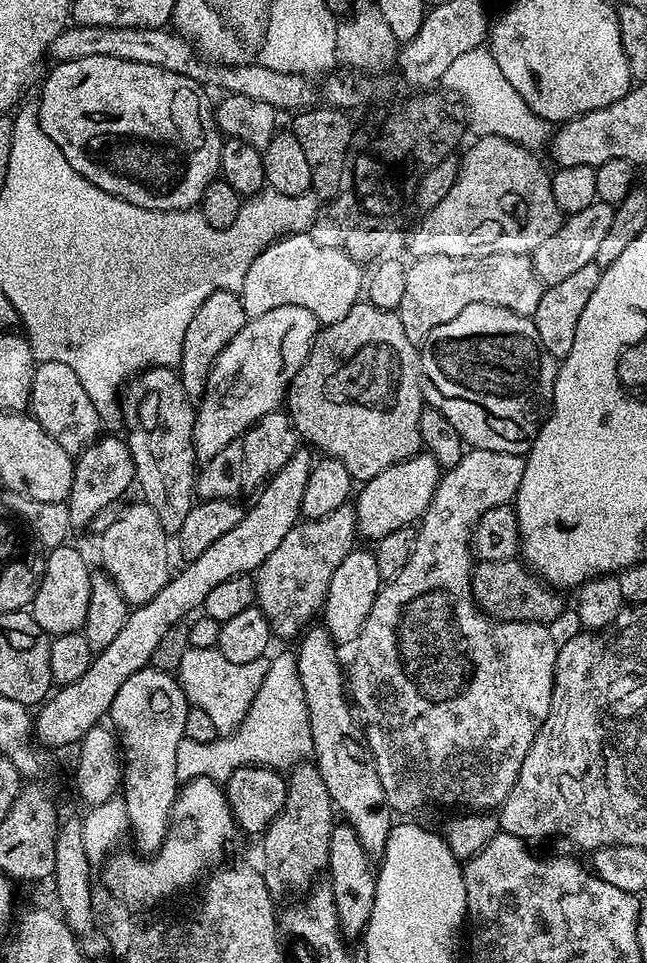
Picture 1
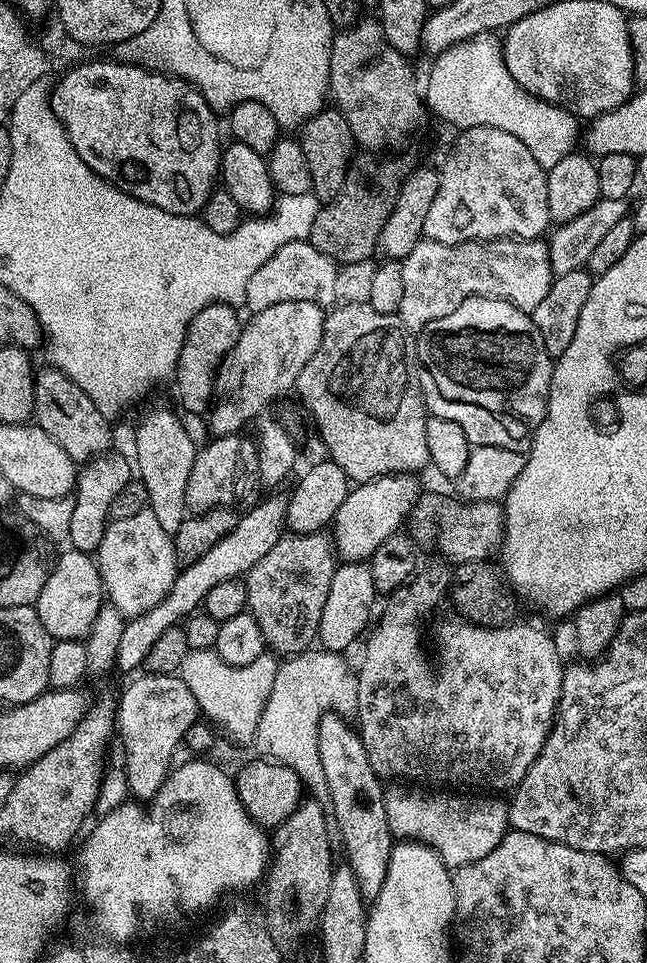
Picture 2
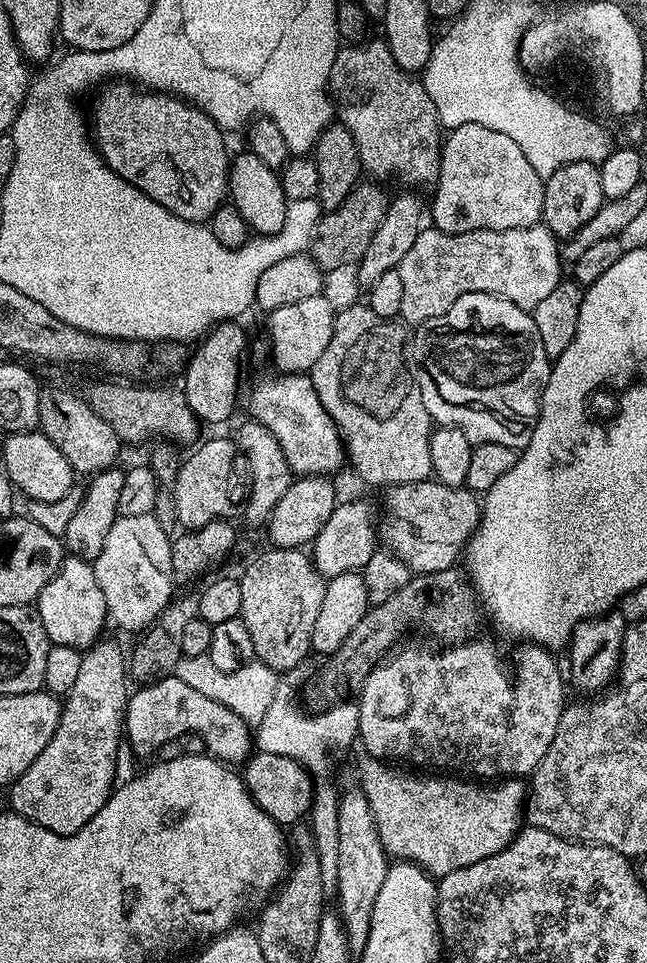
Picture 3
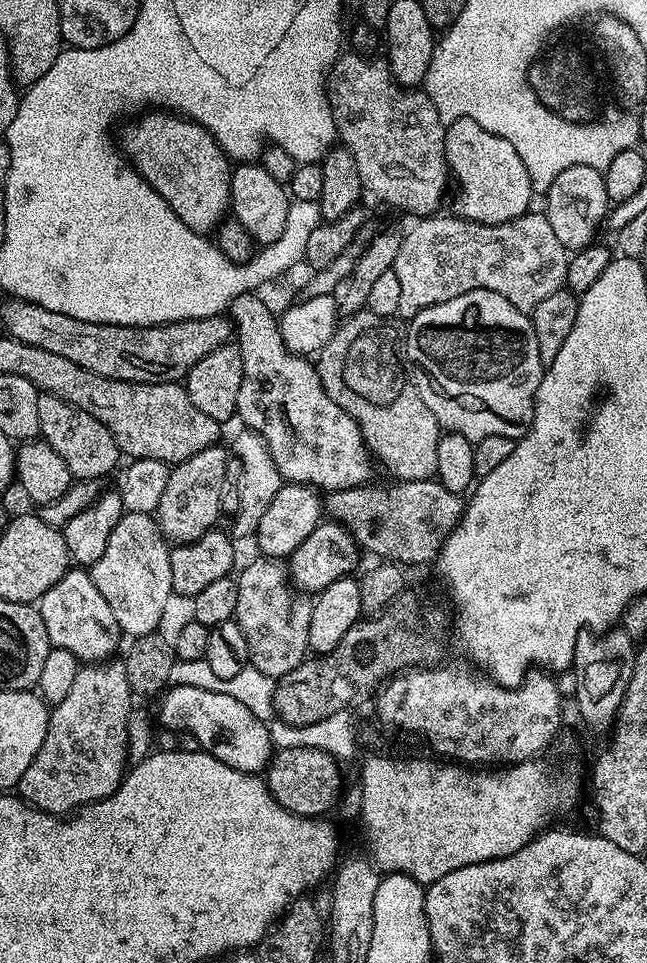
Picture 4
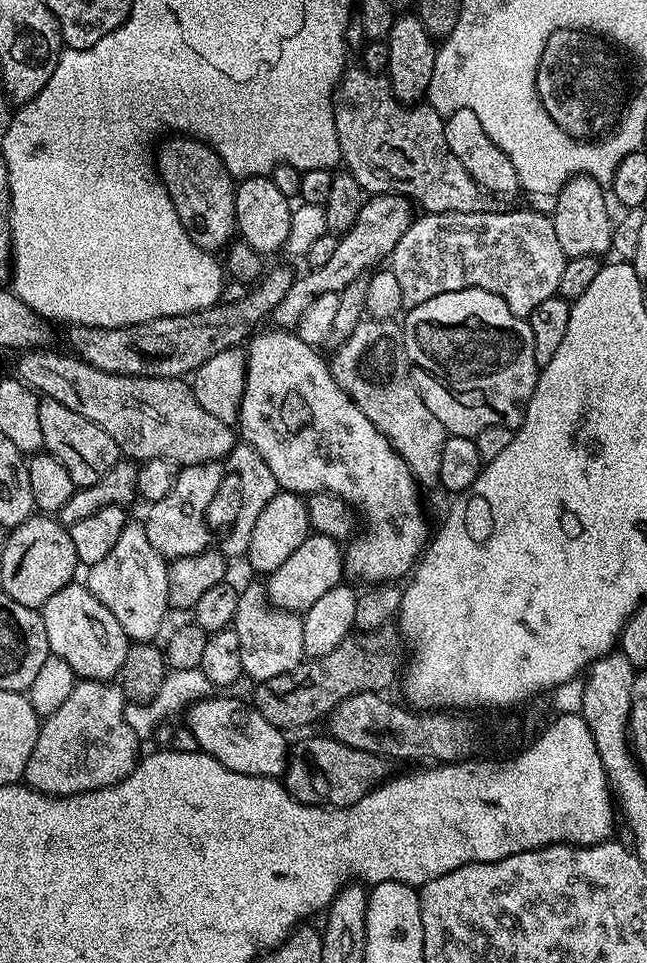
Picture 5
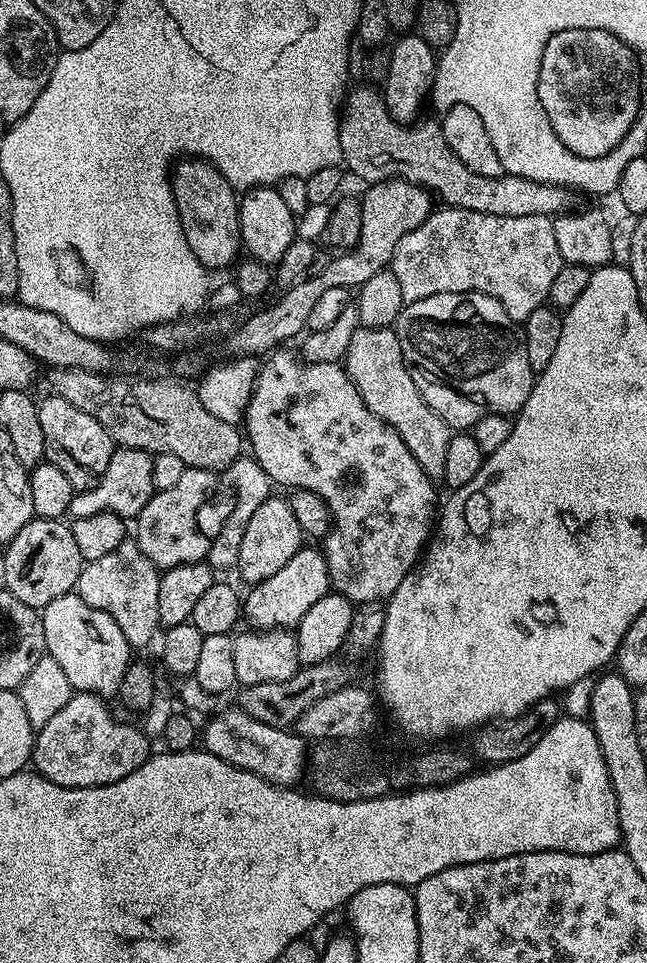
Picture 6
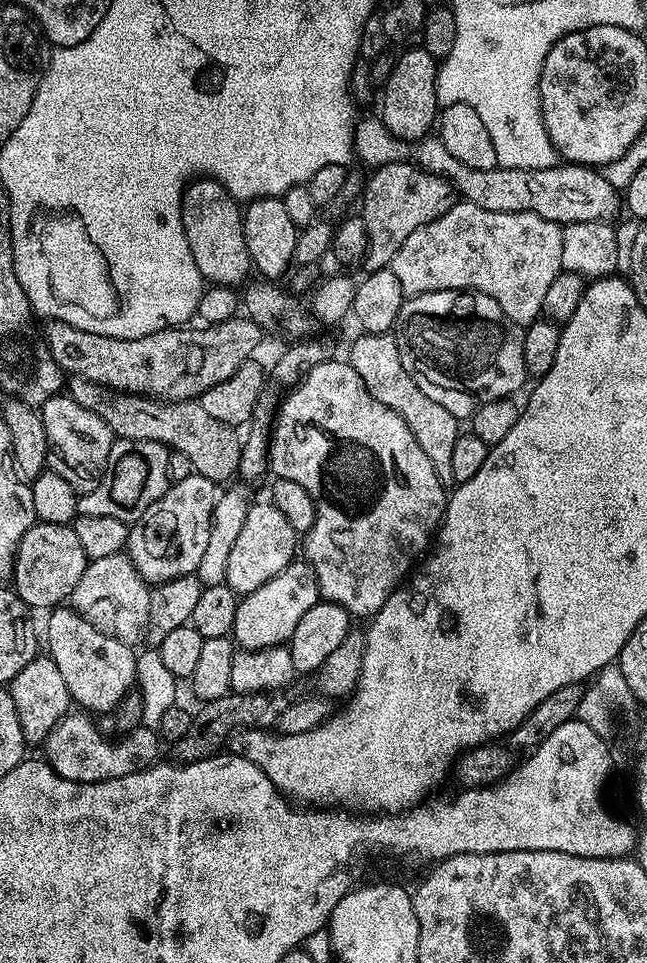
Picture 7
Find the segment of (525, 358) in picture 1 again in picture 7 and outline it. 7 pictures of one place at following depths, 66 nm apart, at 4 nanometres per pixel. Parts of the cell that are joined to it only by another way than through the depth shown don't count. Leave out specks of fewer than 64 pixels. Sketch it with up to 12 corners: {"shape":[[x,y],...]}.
{"shape":[[481,292],[409,296],[406,374],[464,422],[529,379],[521,325]]}

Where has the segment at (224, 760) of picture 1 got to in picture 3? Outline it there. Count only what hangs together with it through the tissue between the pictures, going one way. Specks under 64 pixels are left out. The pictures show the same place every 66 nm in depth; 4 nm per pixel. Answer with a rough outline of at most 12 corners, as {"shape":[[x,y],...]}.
{"shape":[[299,671],[283,673],[254,732],[259,751],[312,775],[310,835],[338,870],[338,802],[328,751],[356,744],[360,705],[307,716]]}

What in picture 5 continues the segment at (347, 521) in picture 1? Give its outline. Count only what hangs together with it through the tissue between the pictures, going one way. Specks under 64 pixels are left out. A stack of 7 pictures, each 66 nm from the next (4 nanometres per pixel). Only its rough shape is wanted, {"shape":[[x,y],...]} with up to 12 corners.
{"shape":[[241,587],[230,627],[244,676],[278,678],[306,658],[303,619]]}

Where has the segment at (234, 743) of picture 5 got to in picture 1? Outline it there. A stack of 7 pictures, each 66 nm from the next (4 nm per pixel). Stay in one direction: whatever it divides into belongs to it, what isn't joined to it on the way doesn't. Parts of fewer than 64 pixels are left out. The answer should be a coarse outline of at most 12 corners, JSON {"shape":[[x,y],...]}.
{"shape":[[130,674],[112,703],[140,854],[176,801],[189,703],[175,675]]}

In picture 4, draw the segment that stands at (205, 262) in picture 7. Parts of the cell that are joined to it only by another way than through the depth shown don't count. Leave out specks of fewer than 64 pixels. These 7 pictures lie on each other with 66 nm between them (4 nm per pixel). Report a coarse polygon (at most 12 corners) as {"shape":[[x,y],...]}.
{"shape":[[195,120],[125,123],[118,144],[187,231],[215,233],[233,165]]}

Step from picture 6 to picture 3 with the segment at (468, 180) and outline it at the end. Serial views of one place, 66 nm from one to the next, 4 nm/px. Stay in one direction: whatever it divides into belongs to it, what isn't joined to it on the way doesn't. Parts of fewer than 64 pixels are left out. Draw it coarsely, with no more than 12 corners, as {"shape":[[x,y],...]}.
{"shape":[[383,39],[348,44],[328,79],[361,169],[412,190],[440,176],[423,79]]}

